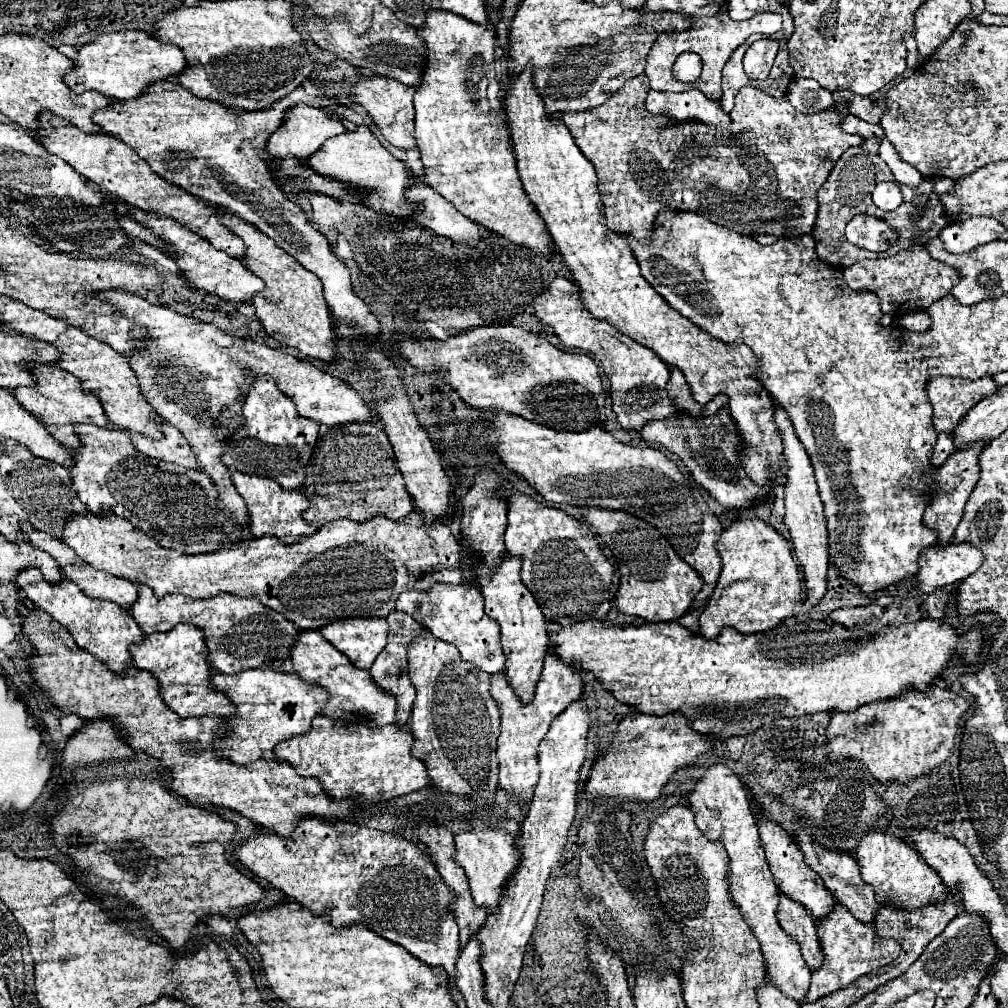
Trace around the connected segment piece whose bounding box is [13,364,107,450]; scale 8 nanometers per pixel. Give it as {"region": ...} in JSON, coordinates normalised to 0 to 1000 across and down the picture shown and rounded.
{"region":[[[29,361],[29,367],[33,371],[35,383],[33,385],[15,385],[13,393],[15,397],[33,413],[37,413],[37,417],[41,417],[47,423],[47,429],[59,437],[64,444],[80,444],[80,437],[76,437],[76,431],[72,429],[74,421],[94,421],[94,423],[104,423],[106,421],[106,413],[100,405],[100,399],[96,397],[96,393],[84,391],[80,389],[80,377],[76,377],[72,371],[55,365],[53,361]]]}

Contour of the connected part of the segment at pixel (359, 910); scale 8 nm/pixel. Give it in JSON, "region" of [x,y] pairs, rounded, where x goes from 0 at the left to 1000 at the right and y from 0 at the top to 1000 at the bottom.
{"region":[[[299,810],[295,821],[287,829],[277,829],[271,825],[249,827],[245,833],[235,837],[233,851],[253,869],[265,873],[287,893],[297,895],[311,907],[326,905],[330,919],[362,919],[368,925],[380,929],[382,933],[400,938],[420,956],[428,960],[439,960],[445,970],[453,970],[451,958],[457,940],[453,917],[449,913],[449,907],[445,905],[449,887],[438,873],[432,857],[426,853],[422,837],[412,837],[392,827],[368,823],[364,819],[340,813],[326,815],[314,810]]]}

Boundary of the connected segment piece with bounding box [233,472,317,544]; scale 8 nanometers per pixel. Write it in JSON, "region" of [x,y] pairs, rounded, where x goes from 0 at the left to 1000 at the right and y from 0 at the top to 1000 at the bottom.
{"region":[[[231,468],[231,480],[235,488],[241,492],[247,510],[249,510],[249,522],[247,528],[251,534],[261,534],[261,532],[271,532],[281,536],[283,540],[291,540],[301,532],[309,532],[314,522],[305,520],[301,516],[301,506],[307,502],[303,492],[295,486],[281,486],[273,476],[263,474],[263,472],[251,472],[251,470],[241,470],[241,468]]]}

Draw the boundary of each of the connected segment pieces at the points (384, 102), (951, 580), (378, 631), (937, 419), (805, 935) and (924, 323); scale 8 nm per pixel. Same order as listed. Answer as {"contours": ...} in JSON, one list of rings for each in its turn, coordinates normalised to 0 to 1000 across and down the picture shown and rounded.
{"contours":[[[[382,75],[358,77],[344,89],[344,95],[364,109],[366,117],[378,129],[382,139],[398,149],[406,149],[406,147],[414,145],[412,137],[410,137],[410,93],[412,93],[410,85],[402,85],[402,83],[398,83],[390,77],[382,77]]],[[[963,540],[922,542],[912,552],[910,581],[914,587],[924,589],[930,583],[949,579],[963,571],[975,558],[973,548]]],[[[380,613],[334,615],[320,621],[318,629],[358,665],[366,665],[384,639],[384,619]]],[[[930,373],[920,381],[920,391],[926,401],[926,423],[934,429],[943,429],[949,419],[975,395],[989,389],[983,373],[971,377]]],[[[775,885],[773,899],[771,899],[771,915],[775,921],[793,937],[795,946],[805,962],[813,960],[816,954],[816,944],[811,933],[811,919],[809,913],[803,909],[803,905],[789,893],[783,893]]],[[[918,308],[900,310],[898,313],[892,315],[892,321],[904,329],[920,329],[924,325],[924,313]]]]}

